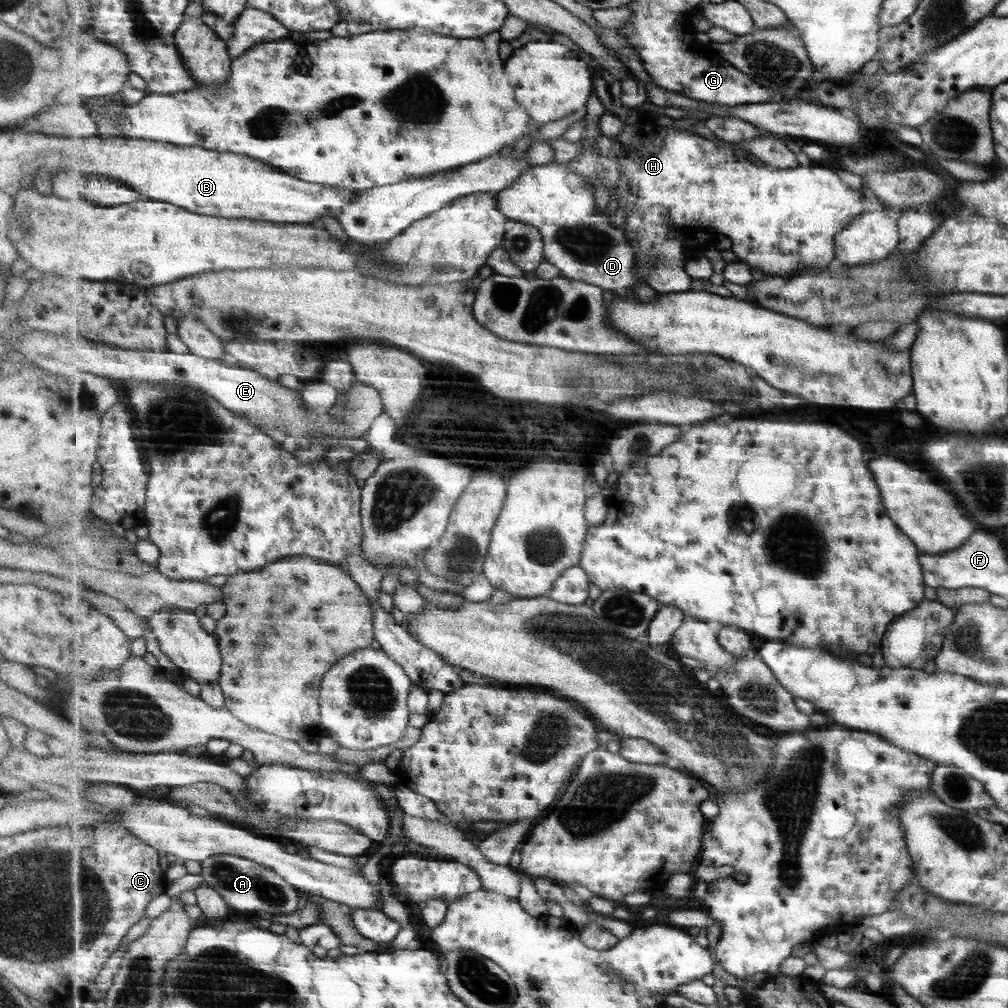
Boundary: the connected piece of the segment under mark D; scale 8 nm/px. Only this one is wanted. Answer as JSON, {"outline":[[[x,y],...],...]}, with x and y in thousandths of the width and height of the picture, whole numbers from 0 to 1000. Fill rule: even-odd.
{"outline":[[[553,161],[525,166],[506,186],[492,192],[494,207],[504,216],[506,222],[519,220],[533,225],[538,230],[540,251],[542,258],[558,270],[557,274],[566,278],[582,279],[584,282],[594,283],[598,288],[611,291],[626,290],[628,282],[639,281],[631,275],[632,267],[630,247],[621,235],[618,223],[609,222],[597,208],[592,209],[592,200],[579,180],[580,175],[572,173],[564,163]]]}

